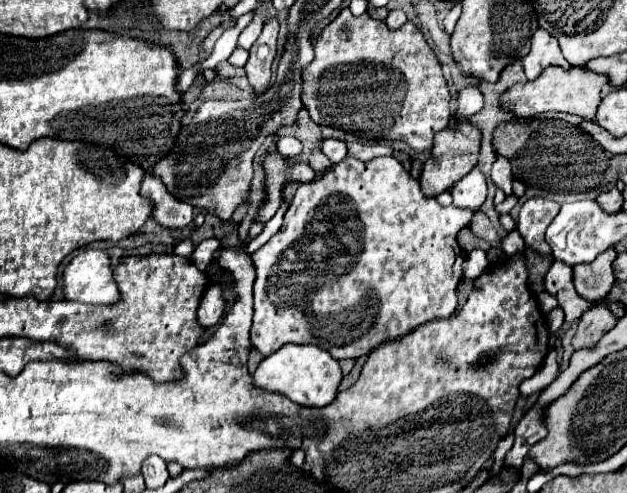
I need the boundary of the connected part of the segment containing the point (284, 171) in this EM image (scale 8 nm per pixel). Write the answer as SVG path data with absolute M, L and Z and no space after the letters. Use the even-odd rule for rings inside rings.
M281 153L267 155L263 161L263 168L267 173L267 203L259 209L257 221L267 223L281 205L281 189L283 189L285 181L309 183L309 181L313 181L315 171L303 163L289 165L289 161Z

